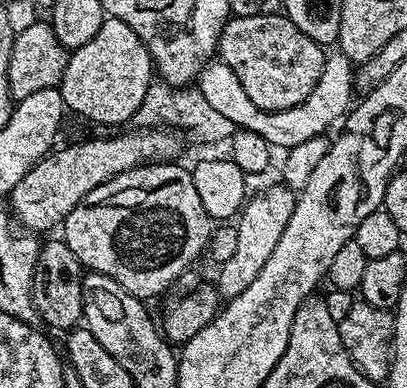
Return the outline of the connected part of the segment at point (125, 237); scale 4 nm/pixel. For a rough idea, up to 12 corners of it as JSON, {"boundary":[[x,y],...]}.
{"boundary":[[191,169],[115,174],[64,218],[85,271],[171,287],[214,222]]}

